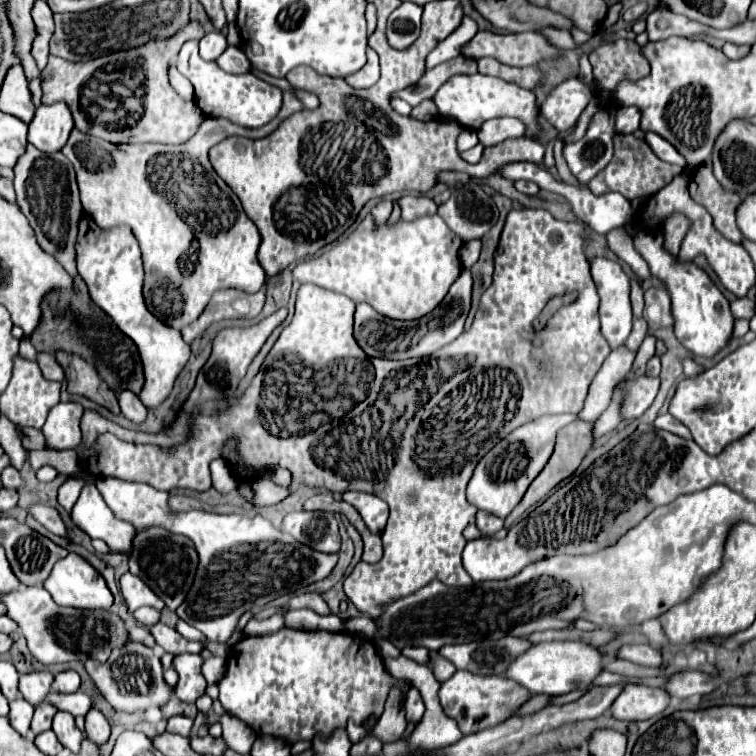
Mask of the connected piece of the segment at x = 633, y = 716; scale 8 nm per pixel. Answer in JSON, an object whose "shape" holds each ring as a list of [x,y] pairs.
{"shape":[[[625,686],[611,710],[617,720],[649,720],[661,714],[671,702],[669,692],[649,686]]]}

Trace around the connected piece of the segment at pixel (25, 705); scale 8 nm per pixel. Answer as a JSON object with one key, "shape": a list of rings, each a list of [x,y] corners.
{"shape":[[[17,698],[15,702],[9,704],[11,712],[9,712],[9,722],[11,726],[21,734],[27,736],[29,734],[29,720],[33,718],[33,706],[25,700],[25,698]]]}

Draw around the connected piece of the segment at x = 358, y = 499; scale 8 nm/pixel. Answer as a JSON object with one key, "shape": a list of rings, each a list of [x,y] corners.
{"shape":[[[345,492],[343,500],[357,508],[357,512],[361,514],[361,518],[365,520],[365,524],[369,526],[369,530],[373,534],[383,532],[383,528],[387,524],[387,518],[389,518],[387,502],[383,502],[375,494],[365,494],[365,492]]]}

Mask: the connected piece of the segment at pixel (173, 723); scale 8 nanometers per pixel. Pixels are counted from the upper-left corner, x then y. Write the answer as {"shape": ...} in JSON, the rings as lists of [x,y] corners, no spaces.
{"shape":[[[173,716],[173,718],[169,718],[167,730],[173,732],[173,734],[189,736],[191,734],[191,726],[193,726],[193,720],[191,718],[187,718],[187,716]]]}

